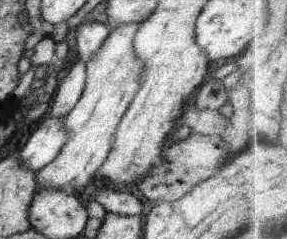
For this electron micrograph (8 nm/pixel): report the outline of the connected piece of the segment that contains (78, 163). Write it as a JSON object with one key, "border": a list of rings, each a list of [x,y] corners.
{"border":[[[139,22],[112,25],[111,33],[104,39],[95,55],[83,63],[73,64],[64,81],[58,83],[52,98],[51,116],[64,117],[63,129],[67,131],[65,146],[59,155],[36,171],[37,190],[59,188],[78,192],[94,180],[94,174],[104,164],[111,152],[112,142],[123,114],[131,106],[141,88],[143,63],[137,59],[133,40],[140,28]]]}

